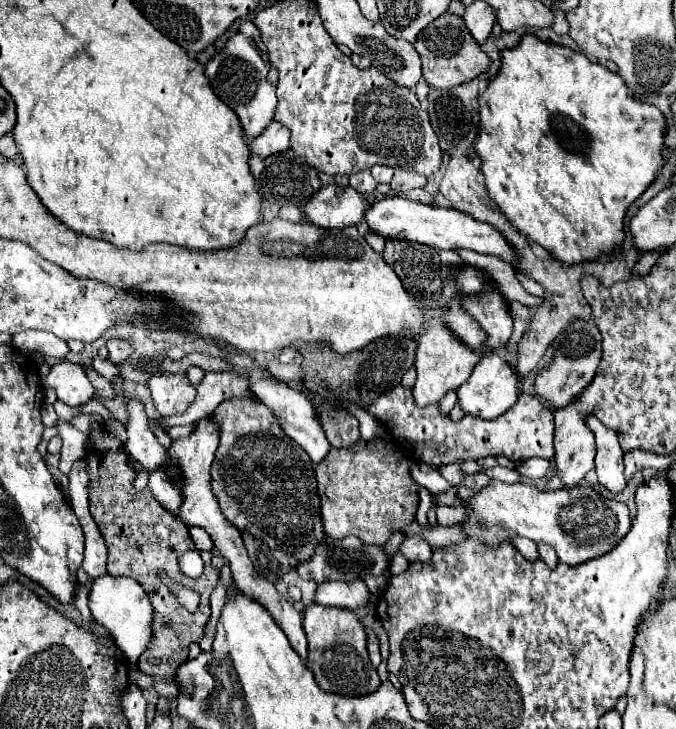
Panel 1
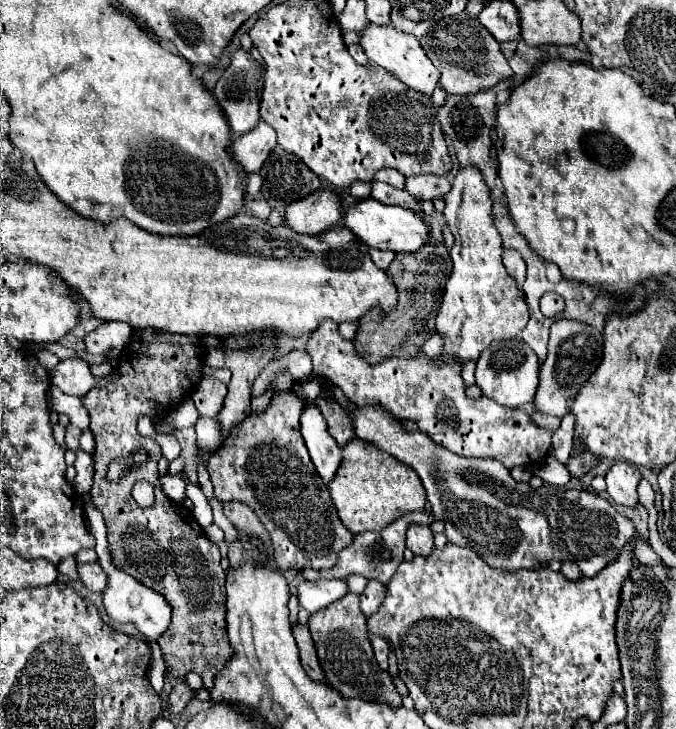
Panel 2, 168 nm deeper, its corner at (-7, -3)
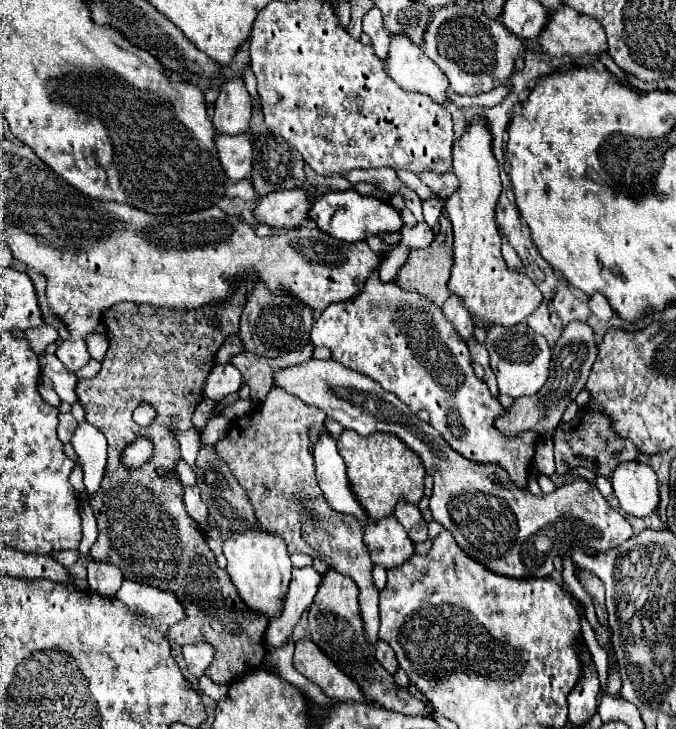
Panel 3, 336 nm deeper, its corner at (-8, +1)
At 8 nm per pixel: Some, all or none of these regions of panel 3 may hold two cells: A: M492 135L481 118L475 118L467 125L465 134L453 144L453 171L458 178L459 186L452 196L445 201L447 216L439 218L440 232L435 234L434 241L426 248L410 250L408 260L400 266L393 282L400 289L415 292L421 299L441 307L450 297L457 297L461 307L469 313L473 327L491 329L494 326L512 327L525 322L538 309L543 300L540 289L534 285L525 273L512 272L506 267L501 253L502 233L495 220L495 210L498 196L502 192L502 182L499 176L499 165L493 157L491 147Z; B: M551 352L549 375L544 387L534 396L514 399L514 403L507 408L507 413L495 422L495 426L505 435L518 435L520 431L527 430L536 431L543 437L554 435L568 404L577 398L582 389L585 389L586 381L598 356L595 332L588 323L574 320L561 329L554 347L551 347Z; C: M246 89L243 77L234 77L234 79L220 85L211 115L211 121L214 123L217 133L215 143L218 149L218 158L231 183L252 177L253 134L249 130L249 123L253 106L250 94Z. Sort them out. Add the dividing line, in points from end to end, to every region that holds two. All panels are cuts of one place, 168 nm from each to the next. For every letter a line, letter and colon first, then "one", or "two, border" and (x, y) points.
A: two, border (447, 216), (452, 227), (452, 265), (447, 282), (447, 289), (450, 295)
B: one
C: two, border (248, 130), (235, 134), (217, 134)

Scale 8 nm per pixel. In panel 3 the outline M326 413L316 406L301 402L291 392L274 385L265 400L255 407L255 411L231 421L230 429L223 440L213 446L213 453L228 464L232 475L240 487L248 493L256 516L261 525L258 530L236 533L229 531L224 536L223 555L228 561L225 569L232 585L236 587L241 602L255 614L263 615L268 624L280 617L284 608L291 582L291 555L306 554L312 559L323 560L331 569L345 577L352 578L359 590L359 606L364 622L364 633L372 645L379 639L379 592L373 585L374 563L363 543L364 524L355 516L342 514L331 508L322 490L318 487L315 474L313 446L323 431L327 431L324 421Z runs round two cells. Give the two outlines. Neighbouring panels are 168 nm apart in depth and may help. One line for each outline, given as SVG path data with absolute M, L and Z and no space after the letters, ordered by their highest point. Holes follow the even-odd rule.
M274 385L265 400L255 407L255 411L231 421L228 434L213 446L213 453L228 464L240 487L248 493L248 499L252 502L260 528L282 538L289 555L306 554L314 560L318 558L329 564L335 572L352 578L359 590L358 601L365 636L369 643L375 645L379 639L380 626L379 592L372 581L374 563L370 560L369 552L363 543L364 524L357 521L355 516L342 514L331 508L316 480L313 446L320 434L327 431L324 425L326 417L326 413L320 408L305 404L291 392Z
M264 529L236 533L229 531L223 542L223 555L228 561L225 569L232 585L236 587L241 602L255 614L263 615L268 624L280 617L284 608L291 582L291 555L286 544L278 535L265 532Z

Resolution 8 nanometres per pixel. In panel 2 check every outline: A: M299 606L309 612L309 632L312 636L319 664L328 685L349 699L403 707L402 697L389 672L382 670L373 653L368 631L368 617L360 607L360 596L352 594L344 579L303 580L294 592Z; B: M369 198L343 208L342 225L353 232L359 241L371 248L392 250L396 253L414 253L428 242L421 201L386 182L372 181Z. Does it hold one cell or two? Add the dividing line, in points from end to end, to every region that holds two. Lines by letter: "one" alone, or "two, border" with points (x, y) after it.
A: two, border (349, 592), (330, 604), (311, 614)
B: two, border (370, 195), (385, 203), (407, 207), (422, 215)

